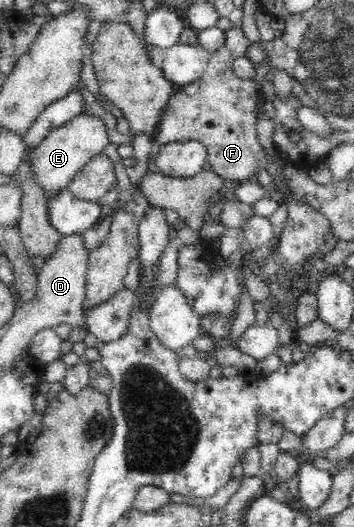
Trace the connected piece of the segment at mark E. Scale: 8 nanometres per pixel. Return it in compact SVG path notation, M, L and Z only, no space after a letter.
M85 111L59 128L51 130L41 140L41 144L36 146L31 156L31 173L35 183L45 190L45 199L51 199L61 193L62 189L68 188L73 178L76 178L77 172L80 172L85 164L88 164L95 156L103 154L105 146L109 143L107 138L105 123L99 117L87 114Z

